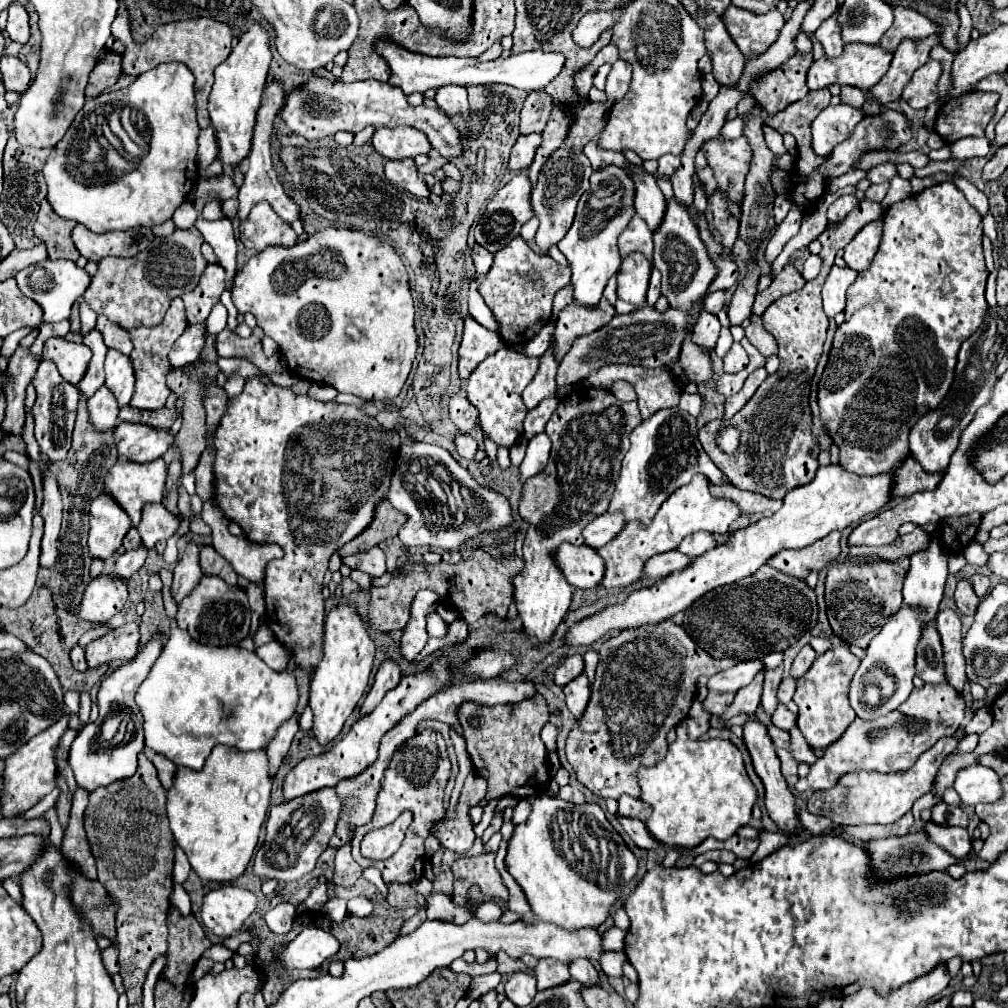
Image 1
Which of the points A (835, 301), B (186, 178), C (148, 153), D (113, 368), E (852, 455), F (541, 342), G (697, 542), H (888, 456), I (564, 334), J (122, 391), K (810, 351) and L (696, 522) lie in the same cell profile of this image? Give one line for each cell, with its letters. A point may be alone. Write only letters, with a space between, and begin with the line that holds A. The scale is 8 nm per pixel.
A
B C
D J
E H
F
G
I
K
L

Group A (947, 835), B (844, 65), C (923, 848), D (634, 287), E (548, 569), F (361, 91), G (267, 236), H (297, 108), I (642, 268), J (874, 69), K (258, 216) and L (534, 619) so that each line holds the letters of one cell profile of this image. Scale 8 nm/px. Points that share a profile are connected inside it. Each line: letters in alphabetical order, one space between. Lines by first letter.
A
B J
C
D I
E L
F H
G K

